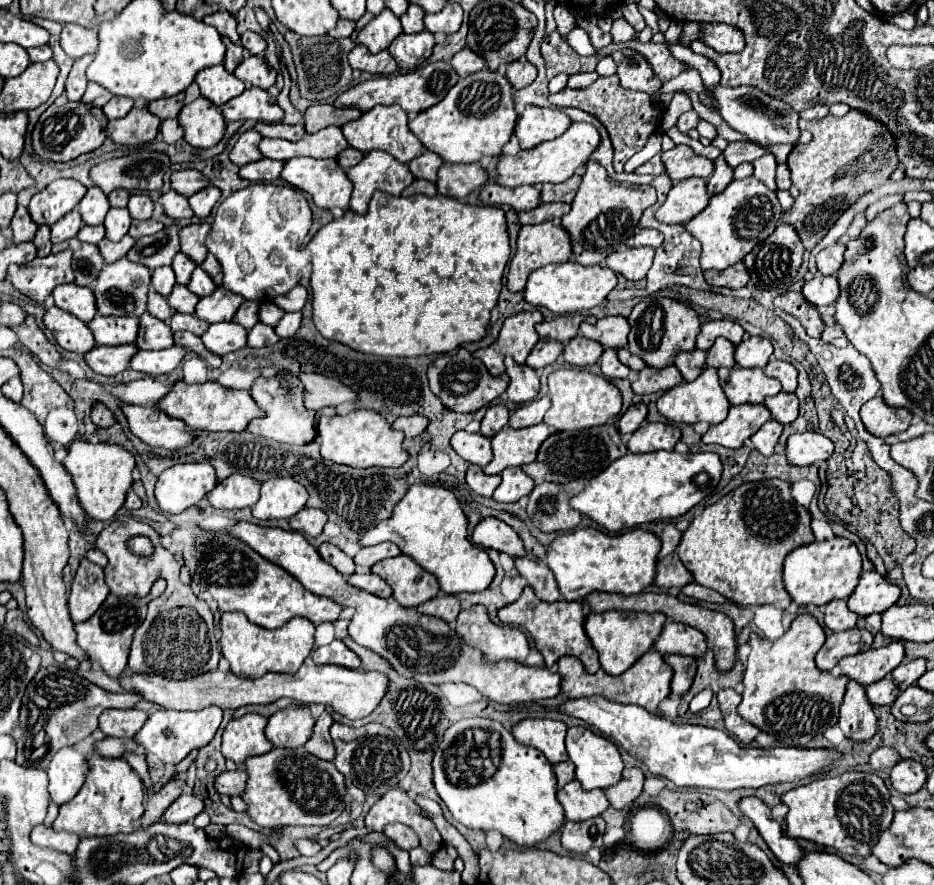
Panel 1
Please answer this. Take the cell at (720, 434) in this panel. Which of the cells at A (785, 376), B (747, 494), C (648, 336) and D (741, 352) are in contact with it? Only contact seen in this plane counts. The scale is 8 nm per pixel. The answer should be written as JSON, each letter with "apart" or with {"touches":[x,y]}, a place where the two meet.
{"A":"apart","B":"apart","C":"apart","D":"apart"}

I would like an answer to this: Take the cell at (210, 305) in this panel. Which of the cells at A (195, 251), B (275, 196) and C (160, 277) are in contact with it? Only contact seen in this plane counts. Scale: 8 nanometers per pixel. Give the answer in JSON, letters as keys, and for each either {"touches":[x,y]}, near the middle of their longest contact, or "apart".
{"A":"apart","B":{"touches":[234,293]},"C":"apart"}

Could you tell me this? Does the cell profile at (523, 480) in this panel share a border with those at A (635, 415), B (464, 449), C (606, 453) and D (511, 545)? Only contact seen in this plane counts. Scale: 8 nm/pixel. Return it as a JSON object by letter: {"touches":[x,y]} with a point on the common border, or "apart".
{"A":"apart","B":"apart","C":{"touches":[528,475]},"D":"apart"}

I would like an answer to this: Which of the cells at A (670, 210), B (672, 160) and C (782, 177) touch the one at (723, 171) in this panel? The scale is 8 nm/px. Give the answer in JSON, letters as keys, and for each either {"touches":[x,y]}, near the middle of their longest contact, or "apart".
{"A":{"touches":[706,188]},"B":{"touches":[711,171]},"C":"apart"}

